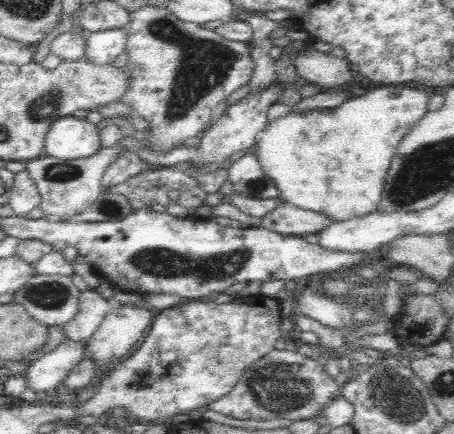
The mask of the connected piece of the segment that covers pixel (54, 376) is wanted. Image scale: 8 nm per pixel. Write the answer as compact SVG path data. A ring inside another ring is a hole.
M62 341L54 350L36 358L26 371L26 387L34 393L48 393L56 389L67 376L68 370L74 368L85 358L84 342Z

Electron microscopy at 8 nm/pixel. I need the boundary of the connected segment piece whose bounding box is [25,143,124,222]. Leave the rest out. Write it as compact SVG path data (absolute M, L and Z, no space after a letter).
M116 143L110 148L98 149L88 158L58 160L57 158L42 156L26 162L25 169L36 183L41 197L38 208L42 210L42 219L62 222L70 220L74 215L82 214L90 204L93 204L100 197L100 182L104 176L104 170L110 166L110 162L116 160L116 156L123 149L124 146Z

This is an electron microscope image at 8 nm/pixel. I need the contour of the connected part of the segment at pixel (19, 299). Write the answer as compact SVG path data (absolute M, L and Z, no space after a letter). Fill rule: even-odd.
M34 274L11 296L8 303L24 307L40 324L62 326L75 316L79 292L69 276Z

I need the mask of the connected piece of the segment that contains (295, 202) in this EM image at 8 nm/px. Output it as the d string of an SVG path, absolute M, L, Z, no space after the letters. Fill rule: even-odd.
M384 85L364 96L354 97L334 108L293 110L285 116L268 120L256 134L256 159L262 173L276 185L279 196L286 203L302 210L322 212L336 221L348 220L371 213L380 203L384 176L400 141L428 112L428 96L432 89L416 90Z

